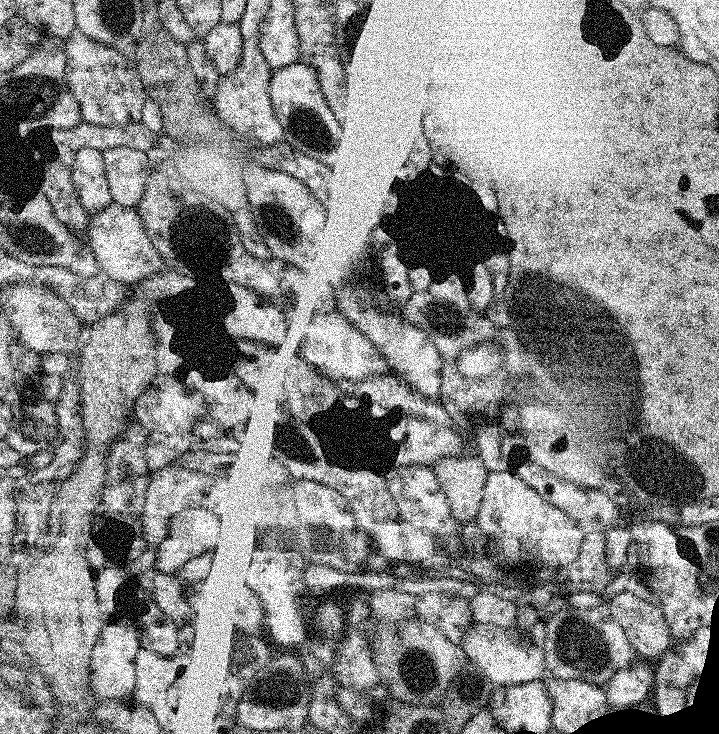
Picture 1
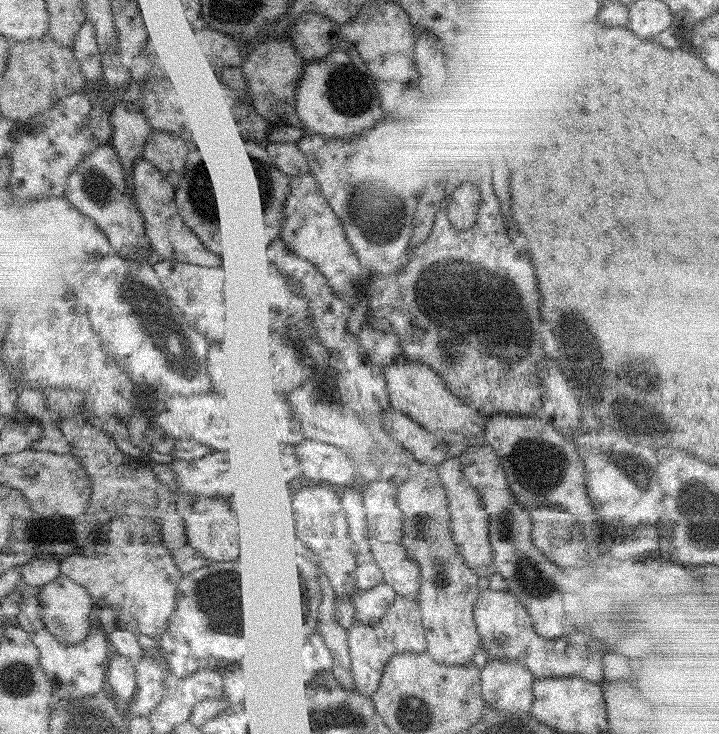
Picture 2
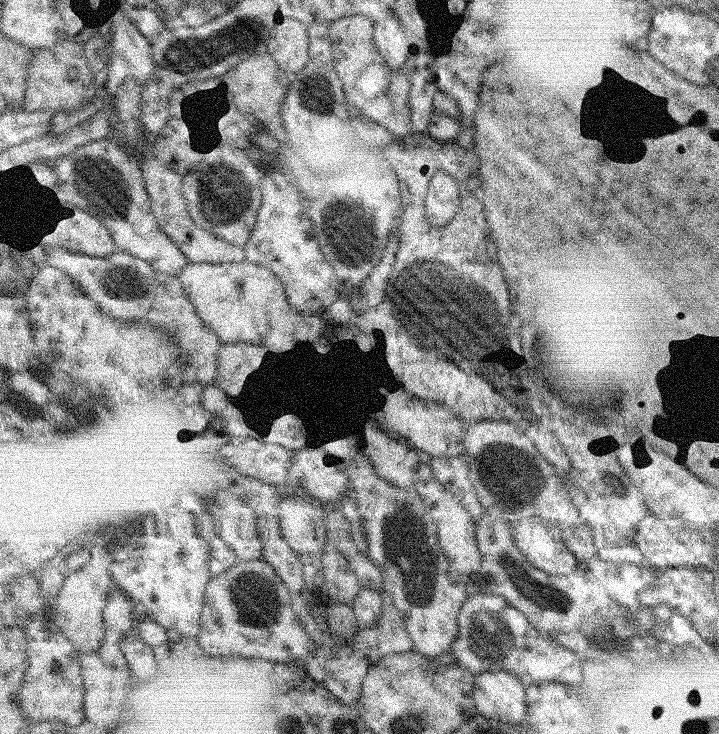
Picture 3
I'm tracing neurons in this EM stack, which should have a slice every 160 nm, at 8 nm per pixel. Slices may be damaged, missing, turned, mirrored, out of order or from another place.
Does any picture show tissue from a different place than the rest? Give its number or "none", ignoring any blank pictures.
none

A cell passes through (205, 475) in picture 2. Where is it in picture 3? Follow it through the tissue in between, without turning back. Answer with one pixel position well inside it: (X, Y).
(261, 460)

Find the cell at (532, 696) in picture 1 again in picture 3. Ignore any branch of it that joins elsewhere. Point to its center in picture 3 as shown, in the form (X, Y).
(563, 714)

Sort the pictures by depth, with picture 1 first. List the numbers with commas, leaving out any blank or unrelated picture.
1, 2, 3

